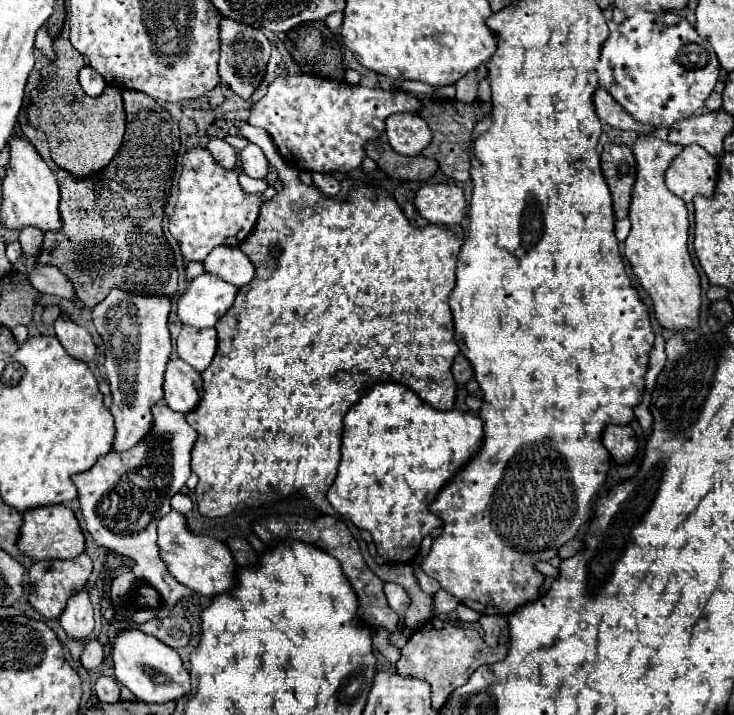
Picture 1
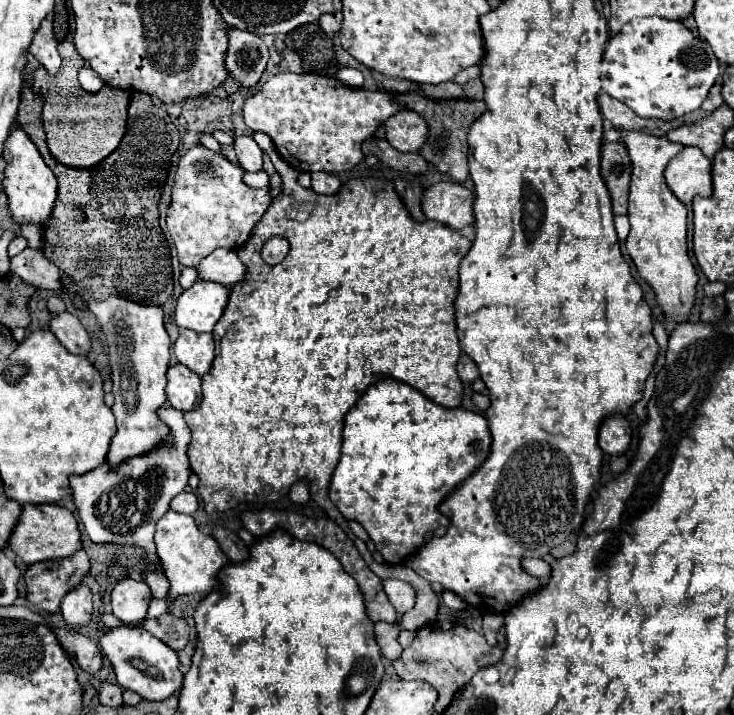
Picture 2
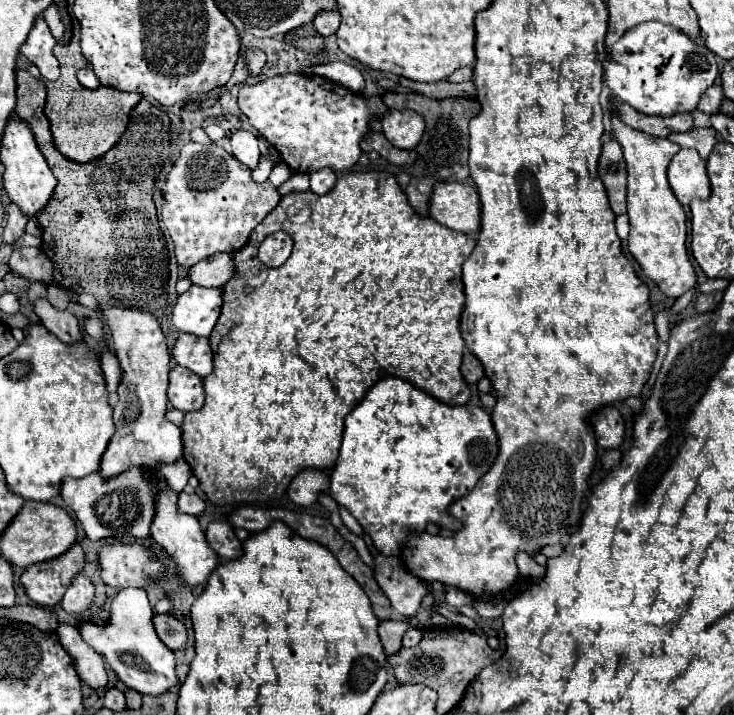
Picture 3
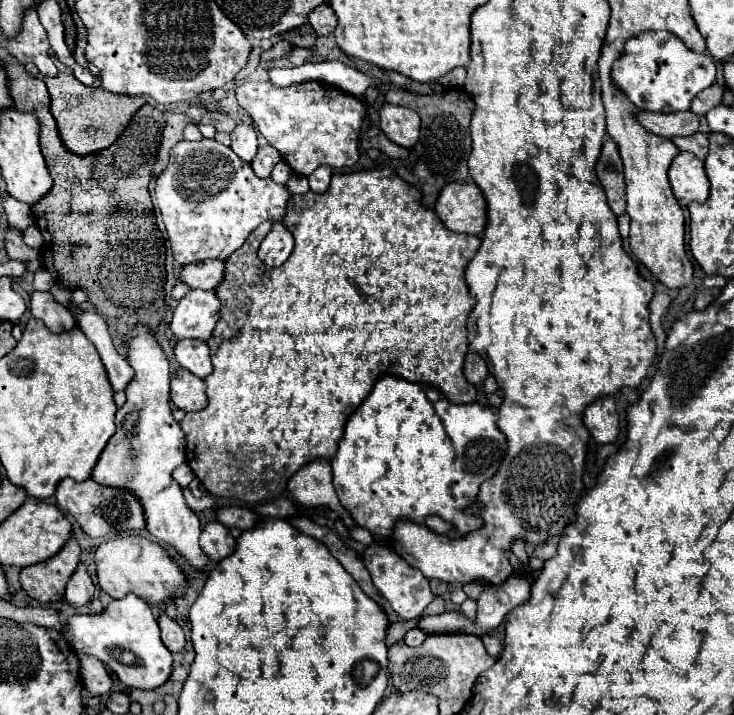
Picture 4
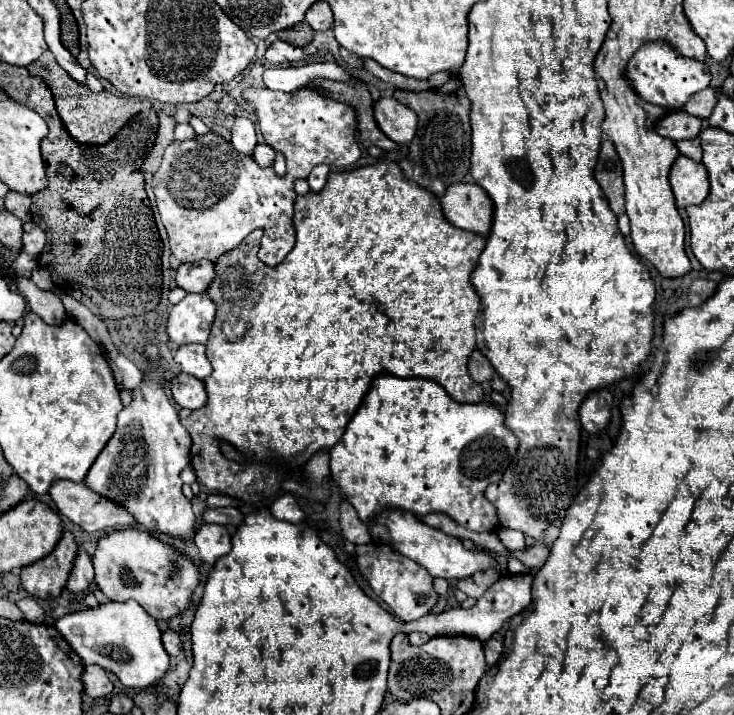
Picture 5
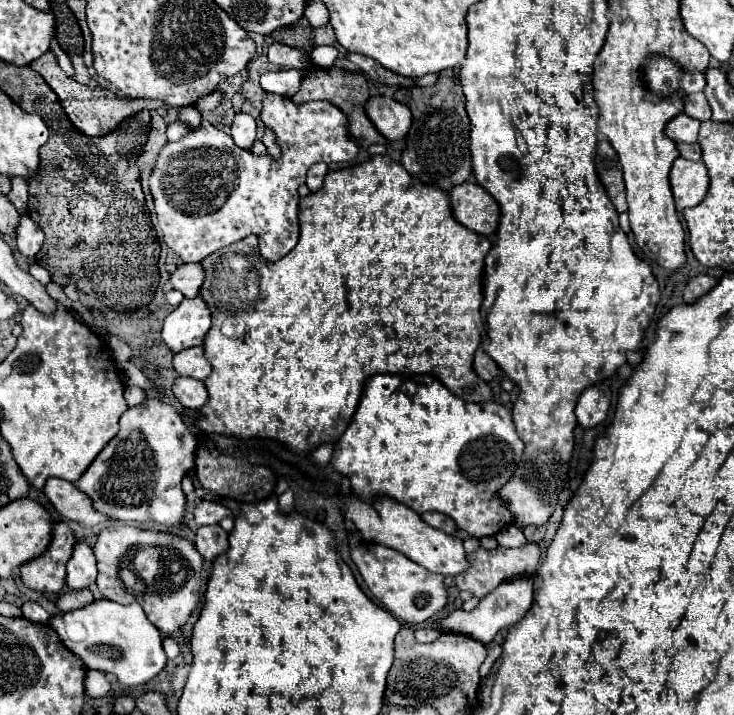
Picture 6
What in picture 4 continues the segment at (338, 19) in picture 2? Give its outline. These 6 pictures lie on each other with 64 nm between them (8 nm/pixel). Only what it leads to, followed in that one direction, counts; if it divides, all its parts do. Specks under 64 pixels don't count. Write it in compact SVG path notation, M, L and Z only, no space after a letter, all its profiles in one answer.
M322 4L322 6L318 6L310 12L310 24L320 36L328 36L336 30L338 18L336 18L334 10L328 4Z

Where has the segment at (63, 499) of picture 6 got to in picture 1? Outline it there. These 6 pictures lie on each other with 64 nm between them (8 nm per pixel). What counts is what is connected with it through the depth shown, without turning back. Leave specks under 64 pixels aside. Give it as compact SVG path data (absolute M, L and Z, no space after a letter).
M164 402L152 406L152 418L152 430L136 442L136 446L126 452L110 448L110 452L90 470L72 476L72 482L78 488L86 528L94 542L136 562L136 576L142 582L152 584L162 594L164 606L158 610L157 617L164 618L180 598L194 594L194 590L188 590L172 578L160 558L156 526L160 518L172 510L170 498L182 490L190 476L190 450L198 434L186 422L184 414L170 410Z

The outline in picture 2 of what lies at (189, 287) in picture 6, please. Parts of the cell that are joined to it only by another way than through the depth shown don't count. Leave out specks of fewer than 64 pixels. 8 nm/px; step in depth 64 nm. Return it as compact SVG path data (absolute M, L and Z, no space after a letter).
M216 248L196 268L200 278L216 280L224 286L234 286L246 278L244 262L238 258L236 250L228 250L228 248Z

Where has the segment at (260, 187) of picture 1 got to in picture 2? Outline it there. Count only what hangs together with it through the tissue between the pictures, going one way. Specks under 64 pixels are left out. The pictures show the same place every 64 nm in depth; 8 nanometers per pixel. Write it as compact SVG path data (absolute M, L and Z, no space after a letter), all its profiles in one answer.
M264 170L260 172L244 172L244 182L250 184L252 188L266 188L268 186L268 174Z

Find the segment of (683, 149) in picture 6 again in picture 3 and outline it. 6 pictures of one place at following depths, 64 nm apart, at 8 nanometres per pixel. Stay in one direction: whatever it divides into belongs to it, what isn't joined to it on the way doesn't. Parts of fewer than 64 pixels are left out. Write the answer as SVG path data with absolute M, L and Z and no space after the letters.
M708 126L708 128L692 128L688 132L672 132L672 136L668 136L670 142L680 144L682 148L696 148L700 152L700 156L706 160L714 148L714 144L718 142L718 132Z

